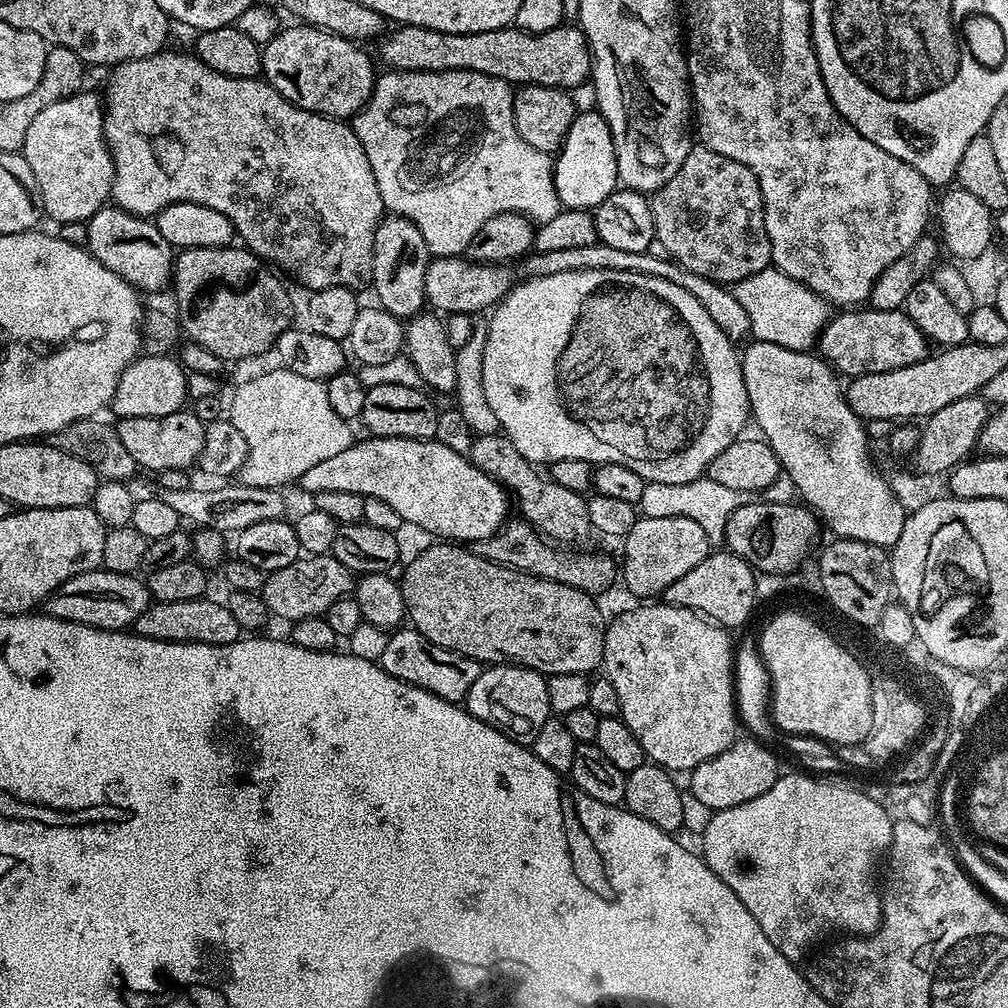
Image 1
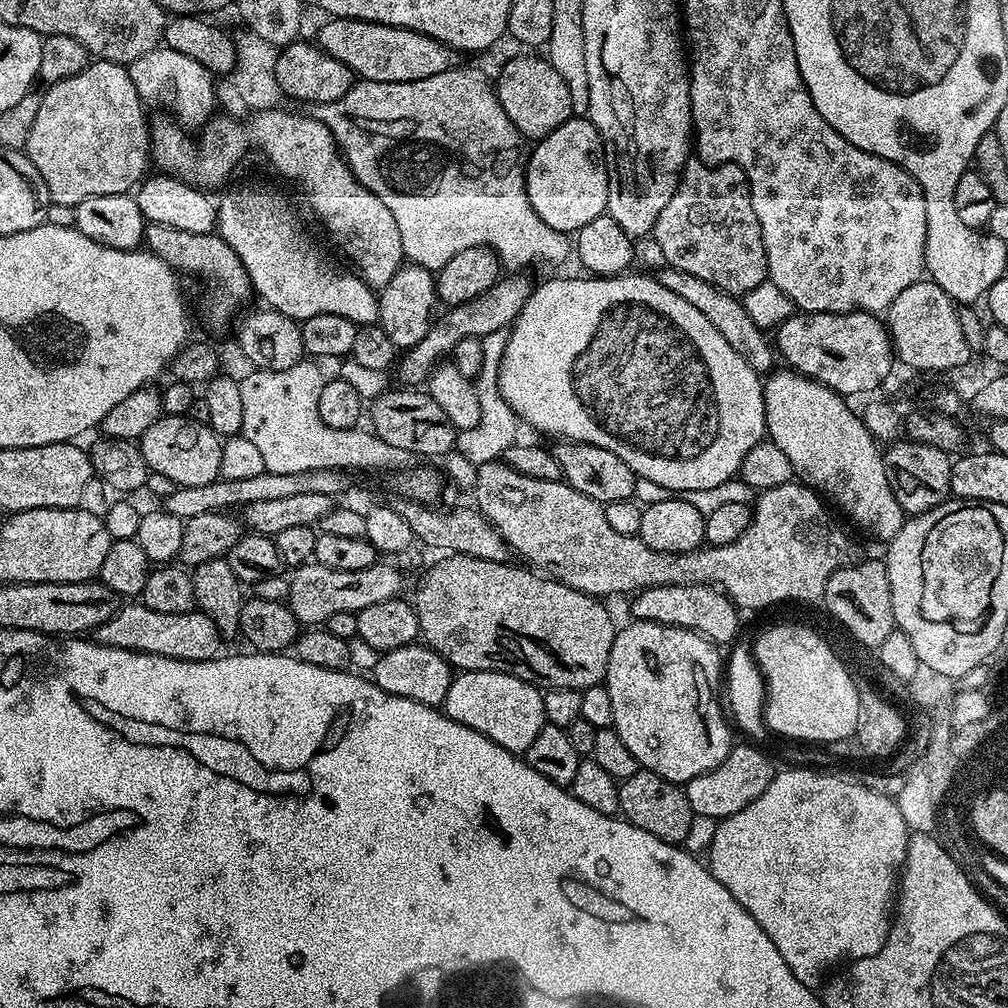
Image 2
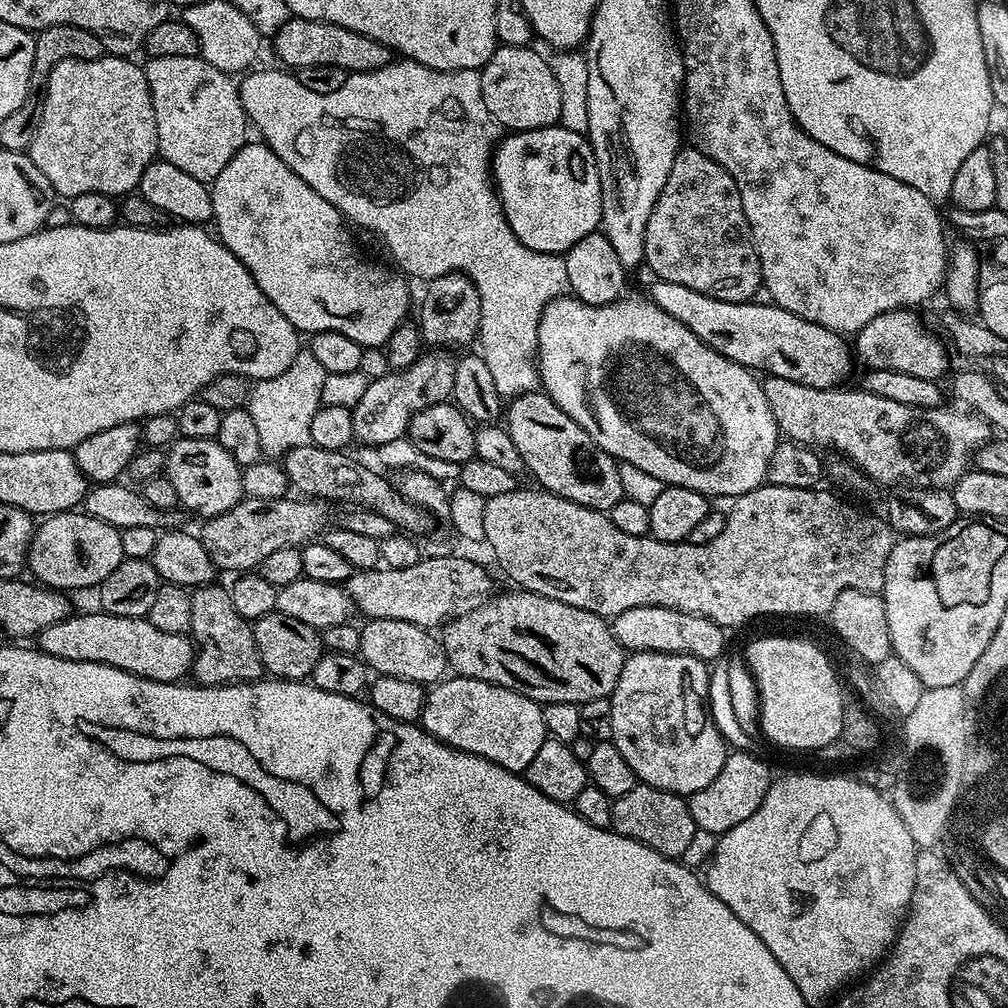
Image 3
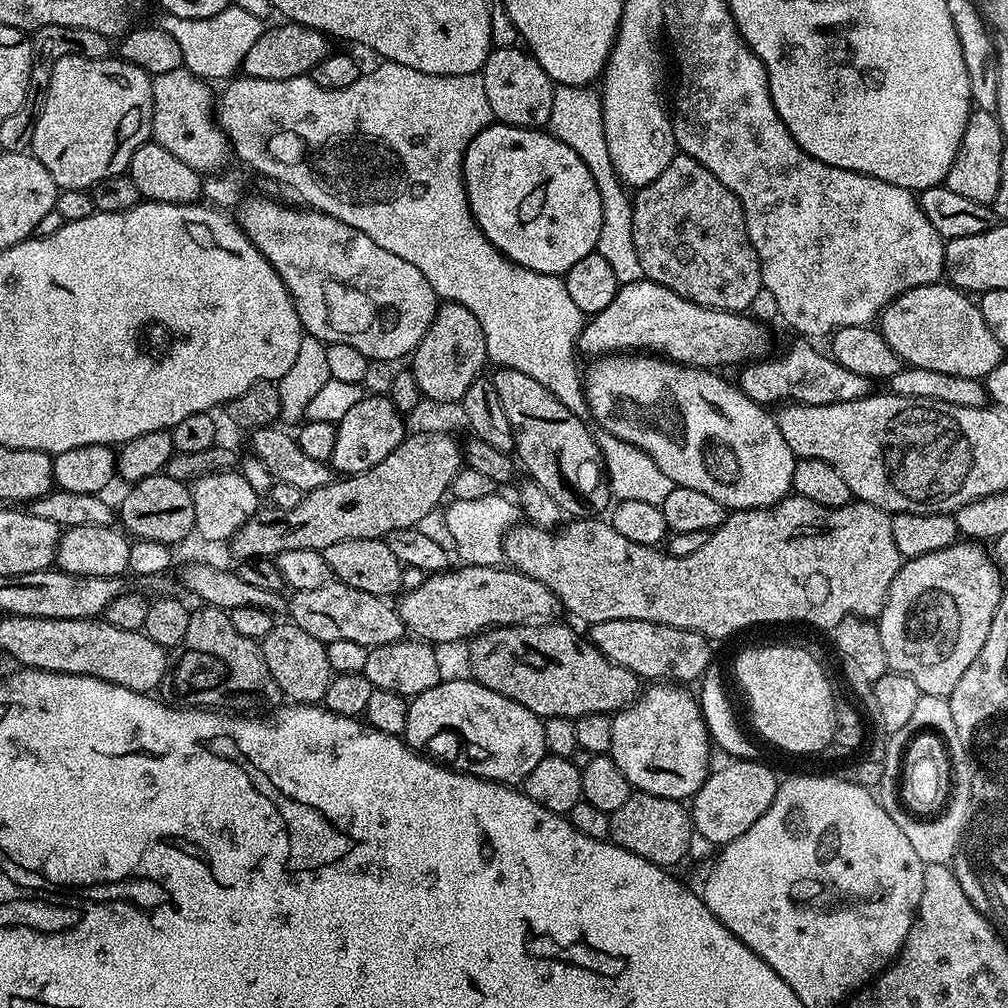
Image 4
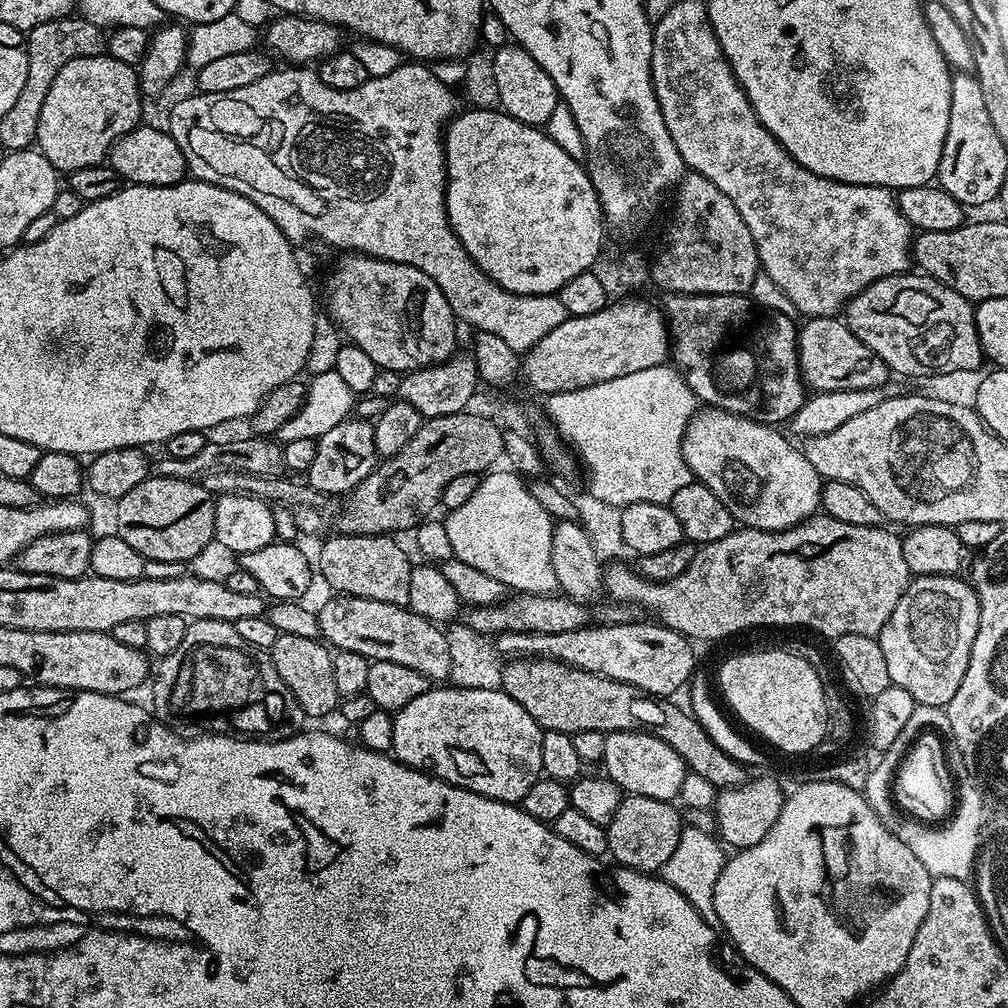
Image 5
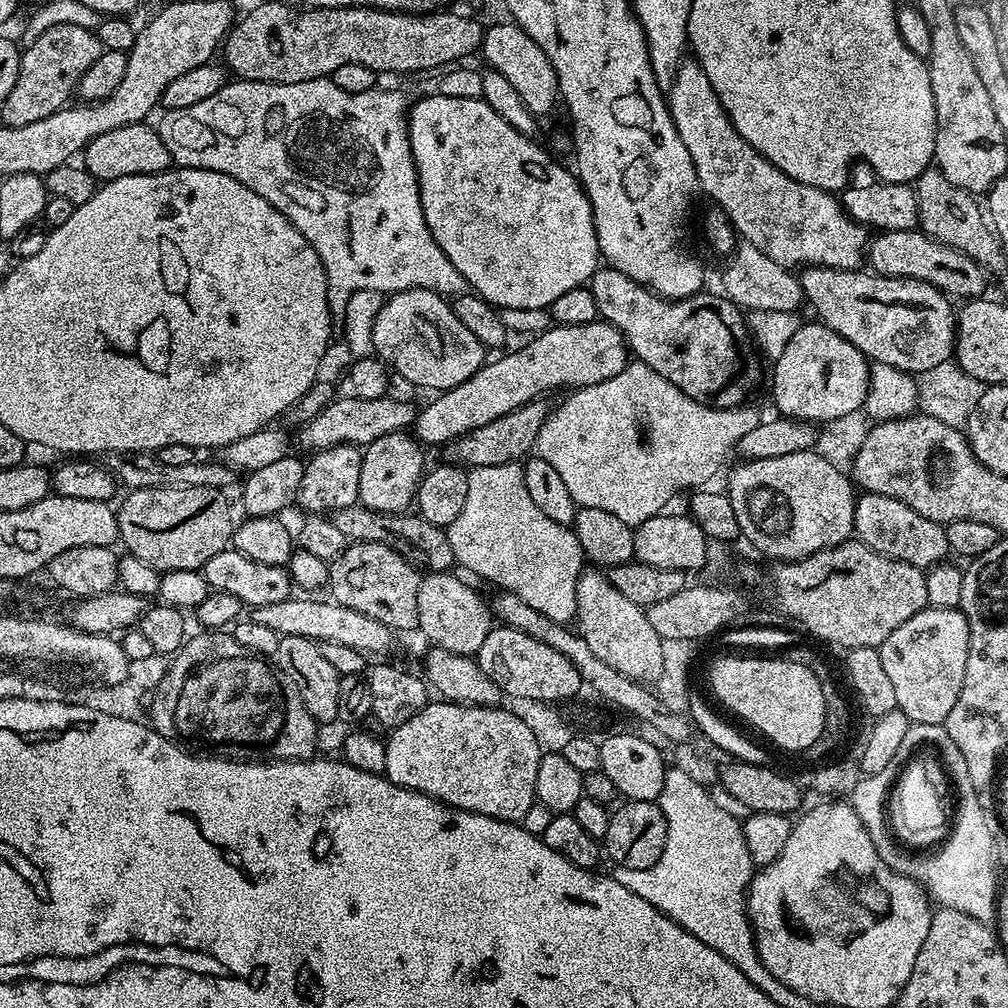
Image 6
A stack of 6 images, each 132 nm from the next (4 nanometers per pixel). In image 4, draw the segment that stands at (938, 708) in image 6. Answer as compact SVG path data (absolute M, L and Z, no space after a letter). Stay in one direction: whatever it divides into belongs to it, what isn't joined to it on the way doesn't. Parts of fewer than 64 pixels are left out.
M955 542L940 552L928 554L928 562L924 562L920 570L920 584L922 590L930 590L930 596L924 592L924 596L916 598L916 563L912 559L901 563L894 582L890 582L886 606L878 617L882 650L886 650L889 669L914 678L914 686L918 686L922 694L943 698L951 694L954 686L958 686L958 678L962 678L974 658L978 658L986 634L990 634L990 622L994 622L1000 601L1000 570L993 557L980 548L983 547L976 542Z

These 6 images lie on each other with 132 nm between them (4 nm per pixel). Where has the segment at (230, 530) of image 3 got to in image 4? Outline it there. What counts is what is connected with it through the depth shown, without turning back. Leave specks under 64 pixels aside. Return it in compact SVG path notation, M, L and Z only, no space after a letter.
M416 432L405 436L404 441L372 469L356 475L333 479L325 488L307 493L294 510L271 506L261 507L232 536L230 547L237 561L275 558L286 550L321 551L334 542L347 540L379 540L403 528L423 525L423 520L441 507L440 499L449 495L452 480L462 467L462 444L444 432Z

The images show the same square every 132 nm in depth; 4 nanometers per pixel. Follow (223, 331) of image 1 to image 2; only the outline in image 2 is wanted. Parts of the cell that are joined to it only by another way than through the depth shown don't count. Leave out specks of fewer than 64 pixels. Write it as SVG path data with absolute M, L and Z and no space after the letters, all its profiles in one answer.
M148 224L144 230L144 244L147 251L153 252L166 266L185 277L197 276L208 283L208 293L204 296L204 305L200 312L212 328L224 328L232 320L232 315L247 302L252 283L234 250L219 234L186 234L186 230L174 230L174 226Z

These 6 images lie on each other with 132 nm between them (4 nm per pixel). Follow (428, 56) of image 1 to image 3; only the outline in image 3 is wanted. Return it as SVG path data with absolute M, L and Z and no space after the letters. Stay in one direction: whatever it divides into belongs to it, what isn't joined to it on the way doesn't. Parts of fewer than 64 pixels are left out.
M292 16L271 37L270 44L276 47L276 56L283 67L288 70L299 70L310 66L334 66L349 74L354 72L373 72L392 63L393 53L382 42L366 38L354 30L334 26L321 20L307 20L301 16Z

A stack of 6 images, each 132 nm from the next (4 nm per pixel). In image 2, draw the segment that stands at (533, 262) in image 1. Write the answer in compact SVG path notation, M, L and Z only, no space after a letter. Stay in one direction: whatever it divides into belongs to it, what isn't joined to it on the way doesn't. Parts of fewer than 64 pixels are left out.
M667 266L661 267L661 269L661 272L658 273L660 287L671 290L675 296L682 298L684 304L690 305L694 312L703 314L708 326L718 334L722 334L722 338L726 338L728 345L734 349L734 354L738 354L738 358L742 358L742 362L746 362L746 366L750 366L750 370L768 374L777 367L778 356L774 351L773 341L770 339L769 333L758 327L754 318L750 318L743 299L723 292L720 288L715 288L713 284L702 278L694 278L694 274L686 274L682 270Z

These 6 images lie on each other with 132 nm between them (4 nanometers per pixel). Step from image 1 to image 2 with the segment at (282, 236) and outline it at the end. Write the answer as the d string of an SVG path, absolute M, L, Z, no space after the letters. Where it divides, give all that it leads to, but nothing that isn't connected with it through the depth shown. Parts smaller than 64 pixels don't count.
M280 106L267 108L252 114L249 120L231 120L228 116L217 115L208 120L206 127L200 133L200 148L187 136L189 134L179 123L171 119L160 120L150 128L150 156L161 173L175 176L177 180L186 180L190 184L205 190L216 190L219 184L227 185L232 171L240 164L240 159L251 148L257 148L282 175L288 180L304 180L304 188L308 191L308 204L320 215L328 236L340 247L340 252L346 259L352 260L351 267L358 273L360 279L374 290L379 290L394 278L394 274L405 263L406 257L402 250L402 237L398 234L398 225L394 222L394 214L386 210L382 198L375 196L370 190L362 187L352 176L343 156L338 154L336 139L330 130L316 119L315 115L299 116L296 112L283 112Z

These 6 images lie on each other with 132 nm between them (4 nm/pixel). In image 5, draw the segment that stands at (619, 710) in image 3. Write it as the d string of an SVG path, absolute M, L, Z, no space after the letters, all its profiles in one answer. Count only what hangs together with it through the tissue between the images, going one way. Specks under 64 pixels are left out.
M647 730L607 733L602 768L608 779L613 780L625 793L669 802L679 797L686 773L682 758L674 754L662 738L654 738Z

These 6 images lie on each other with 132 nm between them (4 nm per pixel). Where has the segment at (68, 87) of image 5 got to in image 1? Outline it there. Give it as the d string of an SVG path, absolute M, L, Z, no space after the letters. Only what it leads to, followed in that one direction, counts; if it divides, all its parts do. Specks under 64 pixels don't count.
M81 90L70 98L62 98L54 102L54 106L46 106L38 118L30 125L26 133L22 154L26 162L30 162L30 171L34 173L34 182L38 182L40 191L40 207L43 215L48 216L56 224L80 224L87 222L98 209L109 203L114 182L114 166L112 153L104 140L104 105L99 95Z

